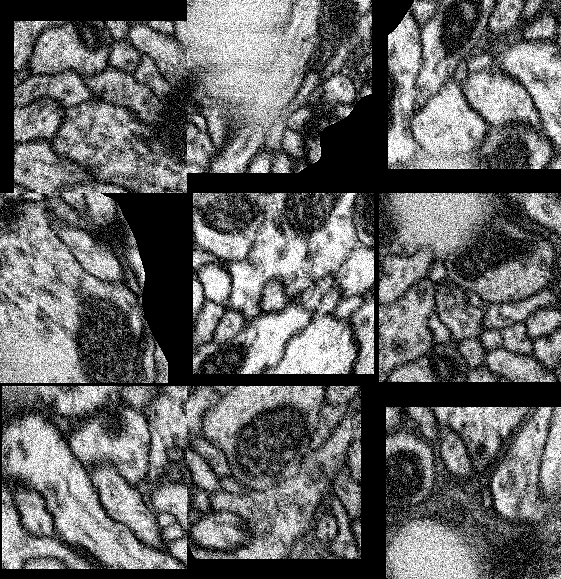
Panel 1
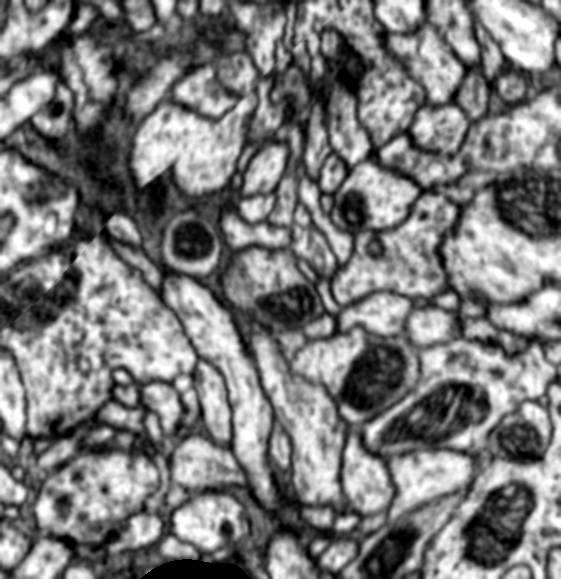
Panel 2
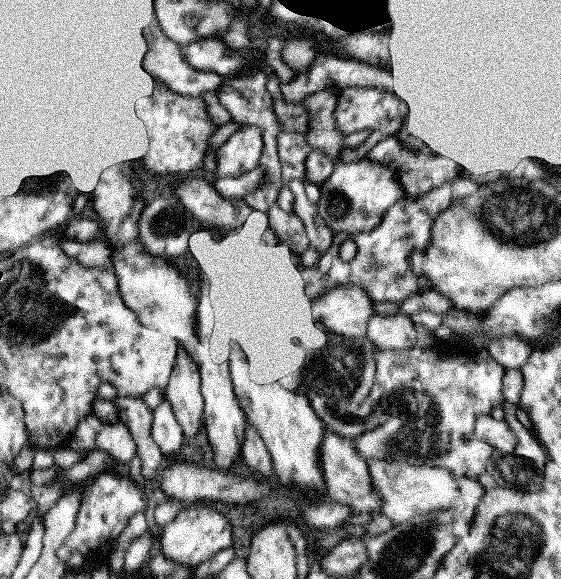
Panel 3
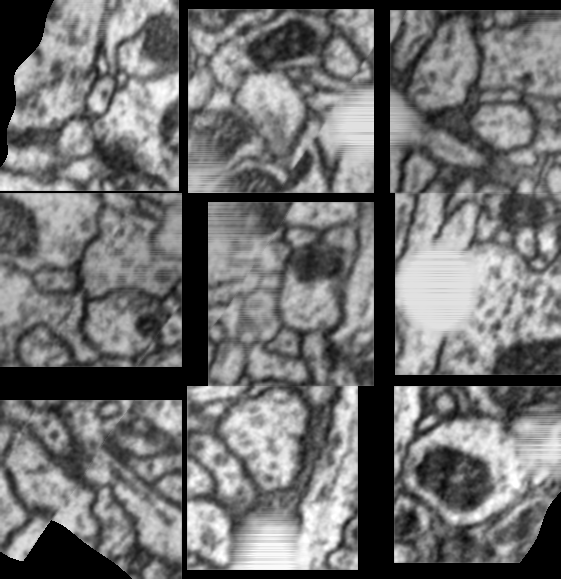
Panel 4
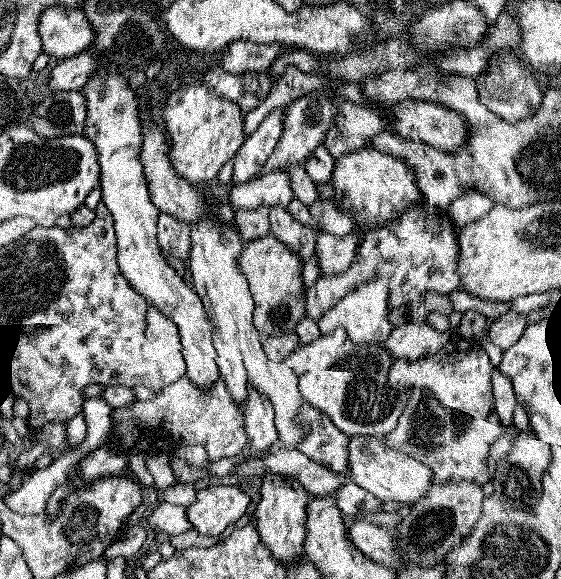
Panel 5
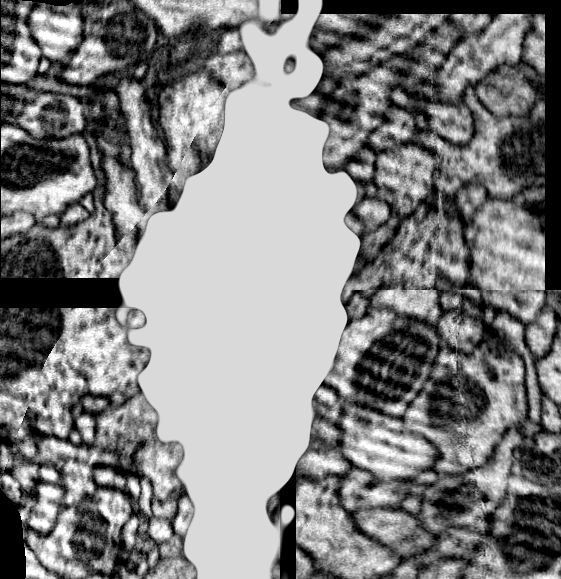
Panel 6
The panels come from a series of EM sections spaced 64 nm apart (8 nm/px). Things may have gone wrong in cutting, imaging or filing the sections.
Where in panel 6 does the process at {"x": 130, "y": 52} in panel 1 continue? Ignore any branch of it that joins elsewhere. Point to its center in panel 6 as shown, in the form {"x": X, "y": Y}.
{"x": 363, "y": 170}

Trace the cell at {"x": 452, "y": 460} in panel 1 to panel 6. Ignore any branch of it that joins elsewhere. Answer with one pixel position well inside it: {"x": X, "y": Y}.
{"x": 76, "y": 213}

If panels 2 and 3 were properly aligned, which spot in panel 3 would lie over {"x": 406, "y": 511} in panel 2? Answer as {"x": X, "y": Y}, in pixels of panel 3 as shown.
{"x": 409, "y": 526}

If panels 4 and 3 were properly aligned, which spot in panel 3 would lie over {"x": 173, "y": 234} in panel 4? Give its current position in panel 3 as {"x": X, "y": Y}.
{"x": 361, "y": 295}

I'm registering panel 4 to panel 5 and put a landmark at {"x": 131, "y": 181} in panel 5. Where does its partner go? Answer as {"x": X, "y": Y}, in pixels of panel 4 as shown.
{"x": 348, "y": 424}

